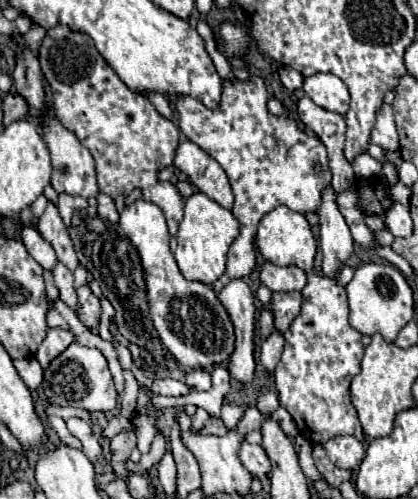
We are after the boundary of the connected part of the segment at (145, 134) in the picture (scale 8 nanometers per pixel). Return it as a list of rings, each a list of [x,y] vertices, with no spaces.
[[[67,26],[51,28],[39,48],[39,62],[47,84],[51,86],[55,114],[65,128],[71,128],[71,132],[79,136],[81,144],[89,148],[95,160],[99,192],[115,200],[117,196],[127,196],[139,188],[143,200],[153,202],[163,210],[169,234],[177,236],[185,198],[171,182],[161,182],[159,172],[173,164],[179,128],[163,118],[143,94],[129,90],[125,82],[121,82],[87,34],[73,32]]]

